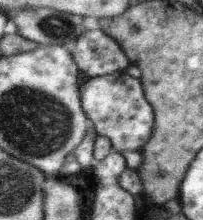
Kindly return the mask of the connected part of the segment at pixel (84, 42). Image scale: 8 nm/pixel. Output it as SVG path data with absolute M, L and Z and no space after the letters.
M101 29L84 32L73 43L71 54L88 78L126 72L130 65L120 45Z

